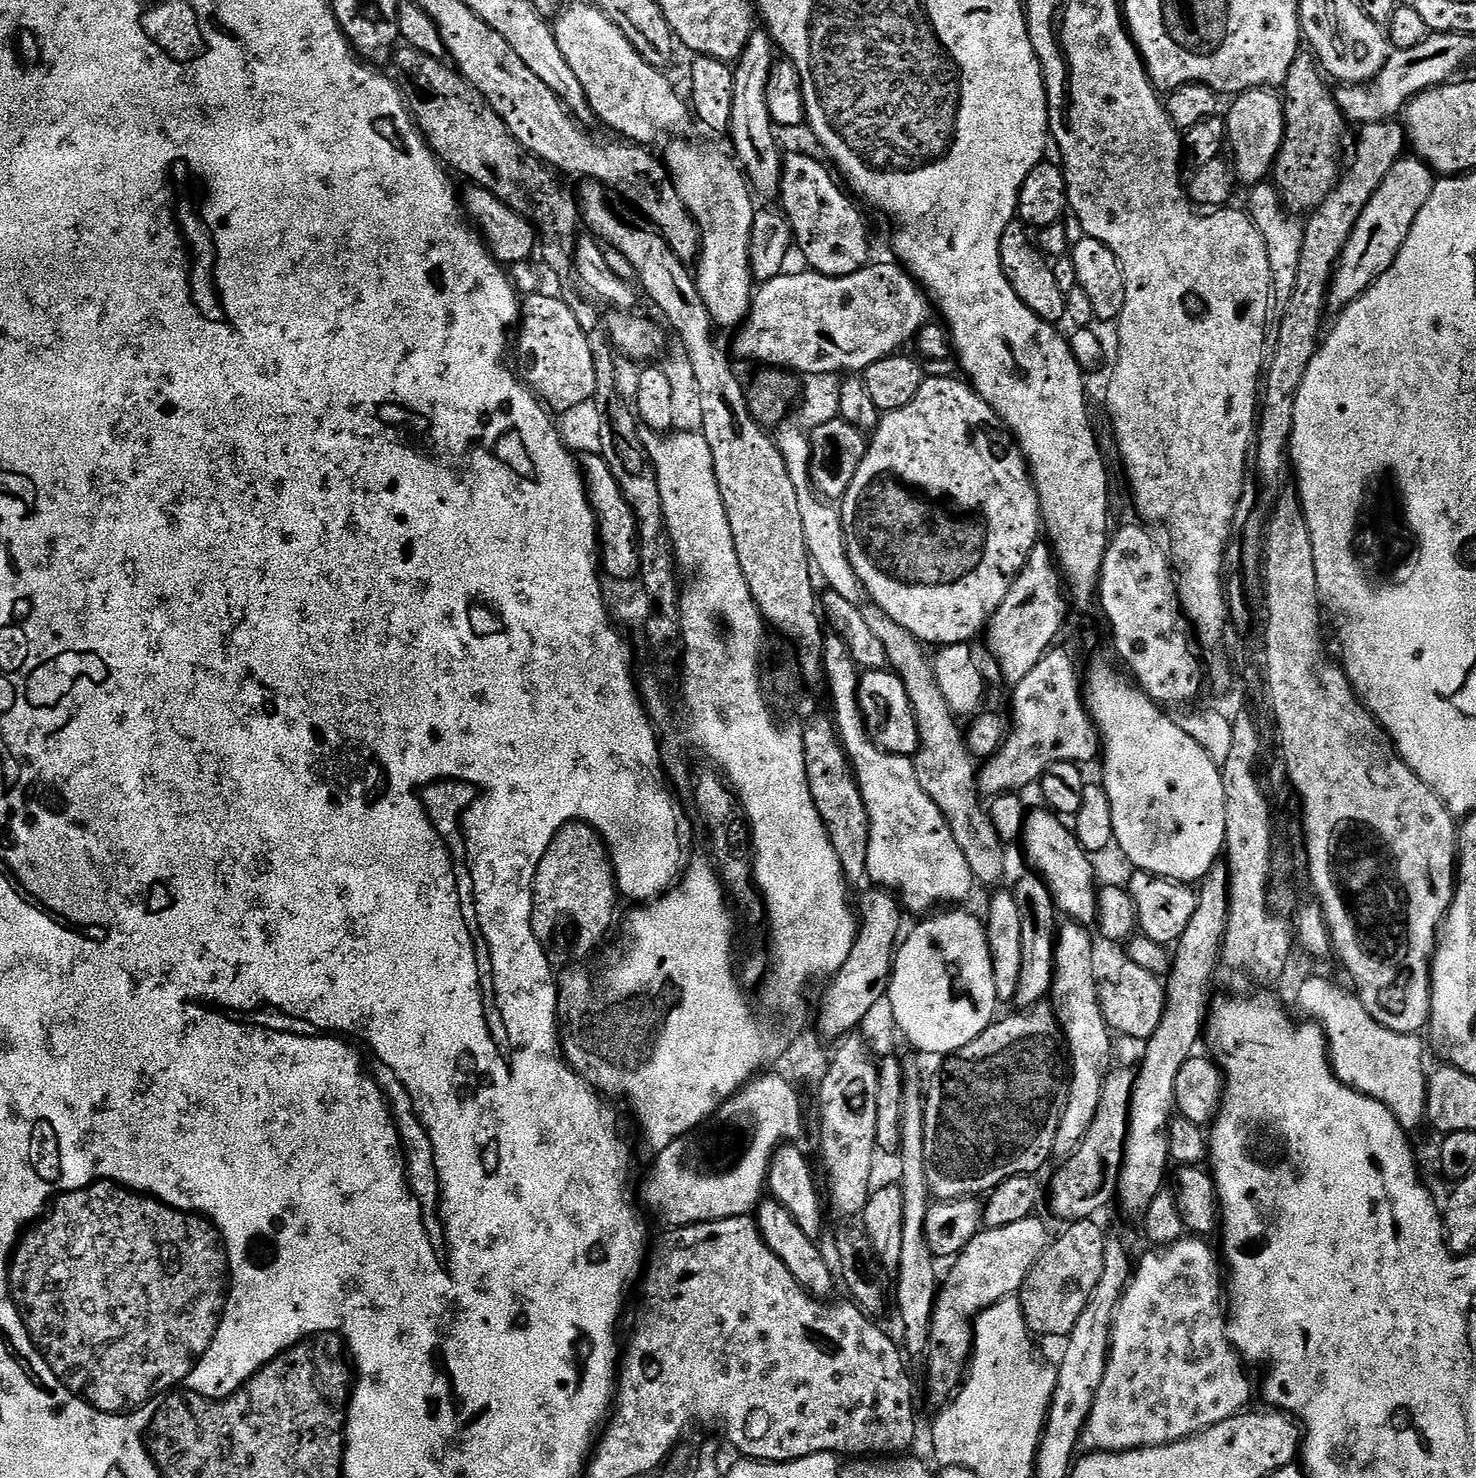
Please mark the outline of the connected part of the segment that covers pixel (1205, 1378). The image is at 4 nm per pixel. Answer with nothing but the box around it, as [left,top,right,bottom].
[1082,1238,1252,1452]

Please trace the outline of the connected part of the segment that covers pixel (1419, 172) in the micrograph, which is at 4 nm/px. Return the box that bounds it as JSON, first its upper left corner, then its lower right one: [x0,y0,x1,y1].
[1328,154,1437,313]

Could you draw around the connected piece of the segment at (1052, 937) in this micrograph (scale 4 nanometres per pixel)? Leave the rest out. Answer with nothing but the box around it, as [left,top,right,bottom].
[1014,875,1058,1010]

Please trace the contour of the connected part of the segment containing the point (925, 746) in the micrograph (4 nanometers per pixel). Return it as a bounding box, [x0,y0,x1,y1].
[861,603,1006,884]

